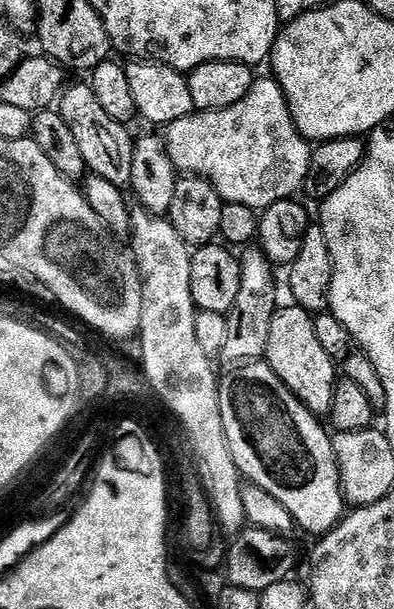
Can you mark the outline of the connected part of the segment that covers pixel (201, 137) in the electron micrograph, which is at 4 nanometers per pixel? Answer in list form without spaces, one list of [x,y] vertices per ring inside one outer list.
[[[257,78],[250,93],[242,101],[217,111],[196,111],[178,121],[167,124],[162,138],[168,144],[170,161],[174,161],[177,172],[201,175],[224,198],[225,203],[241,203],[252,207],[257,213],[283,199],[292,199],[303,188],[306,173],[310,169],[312,147],[309,140],[298,133],[284,96],[284,90],[275,78]]]

